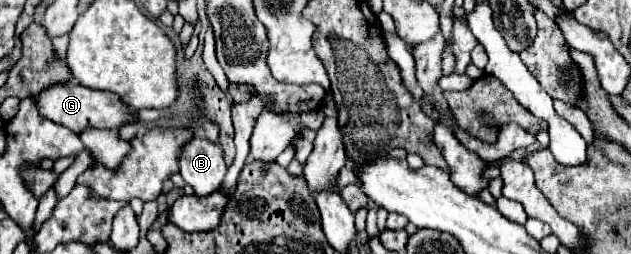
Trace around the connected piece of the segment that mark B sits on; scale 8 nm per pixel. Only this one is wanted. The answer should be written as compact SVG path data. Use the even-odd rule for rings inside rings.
M206 138L188 140L180 150L178 166L186 184L190 184L200 198L218 190L226 174L222 148Z

